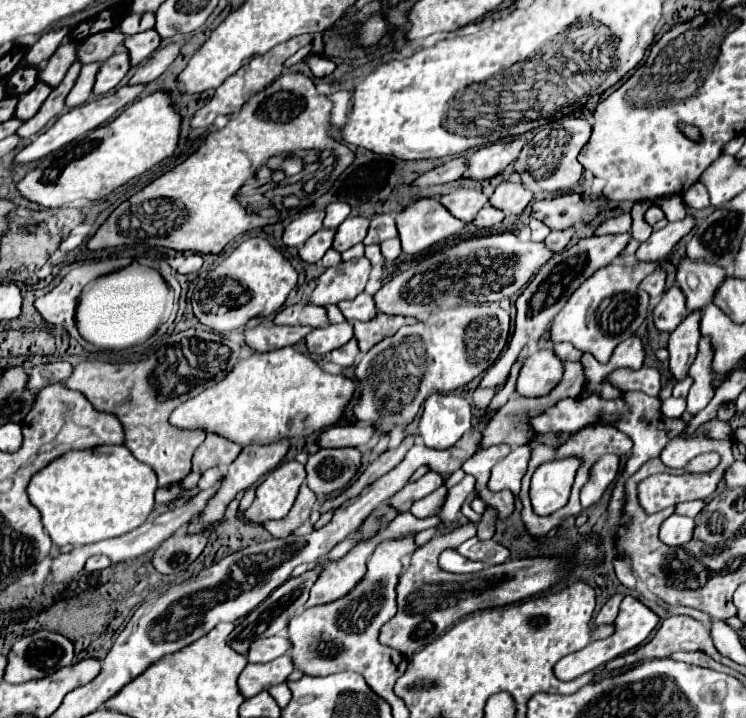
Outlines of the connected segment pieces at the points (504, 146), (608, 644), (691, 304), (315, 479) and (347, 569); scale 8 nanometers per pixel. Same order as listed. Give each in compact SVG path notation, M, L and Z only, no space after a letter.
M505 139L505 141L497 141L491 145L485 145L477 151L473 151L473 155L469 153L469 177L475 181L483 181L483 179L491 179L499 173L503 173L503 169L511 163L517 161L521 149L527 145L525 139Z
M625 595L625 599L621 601L621 607L619 607L619 615L615 619L615 631L613 631L613 635L597 641L597 645L587 645L585 649L567 655L558 661L554 667L556 677L561 681L571 681L577 677L581 677L587 671L603 667L607 661L611 661L611 659L615 659L619 655L635 651L649 637L649 633L657 627L657 623L659 623L659 615L655 615L647 605L643 605L633 595Z
M683 257L677 265L677 285L687 297L687 309L703 309L707 303L713 301L715 289L727 277L723 267L705 261L693 261Z
M355 447L319 449L305 463L305 483L315 495L329 495L349 485L361 465L361 453Z
M377 537L363 539L361 543L353 545L349 555L337 559L337 563L325 563L325 567L321 567L321 579L317 579L317 583L313 585L305 607L329 603L349 593L365 575L365 563L377 545Z

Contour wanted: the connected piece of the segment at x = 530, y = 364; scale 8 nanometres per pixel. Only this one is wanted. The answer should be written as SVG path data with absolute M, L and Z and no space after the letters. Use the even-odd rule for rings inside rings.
M541 349L529 355L519 371L515 391L521 397L547 395L561 379L563 363L553 355L551 349Z

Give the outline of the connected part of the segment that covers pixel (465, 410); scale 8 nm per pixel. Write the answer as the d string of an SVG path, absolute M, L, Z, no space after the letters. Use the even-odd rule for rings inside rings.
M433 393L423 407L419 437L427 447L453 447L471 427L469 401L455 393Z

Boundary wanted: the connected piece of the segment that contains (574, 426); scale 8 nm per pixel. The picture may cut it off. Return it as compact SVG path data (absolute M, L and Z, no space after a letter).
M599 397L589 399L563 399L543 415L531 419L535 433L549 433L549 431L577 431L587 423L593 421L611 421L625 413L625 403L621 399L603 401Z

